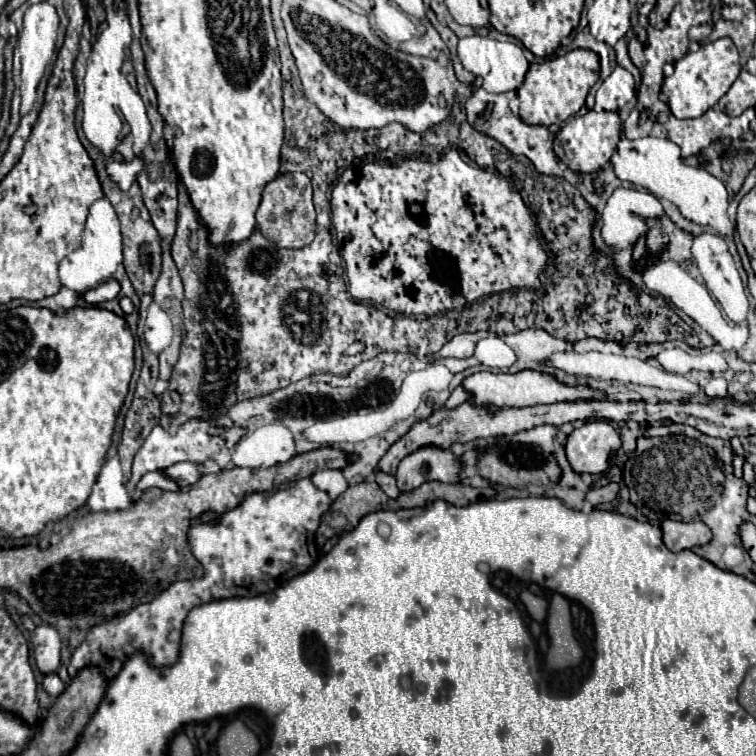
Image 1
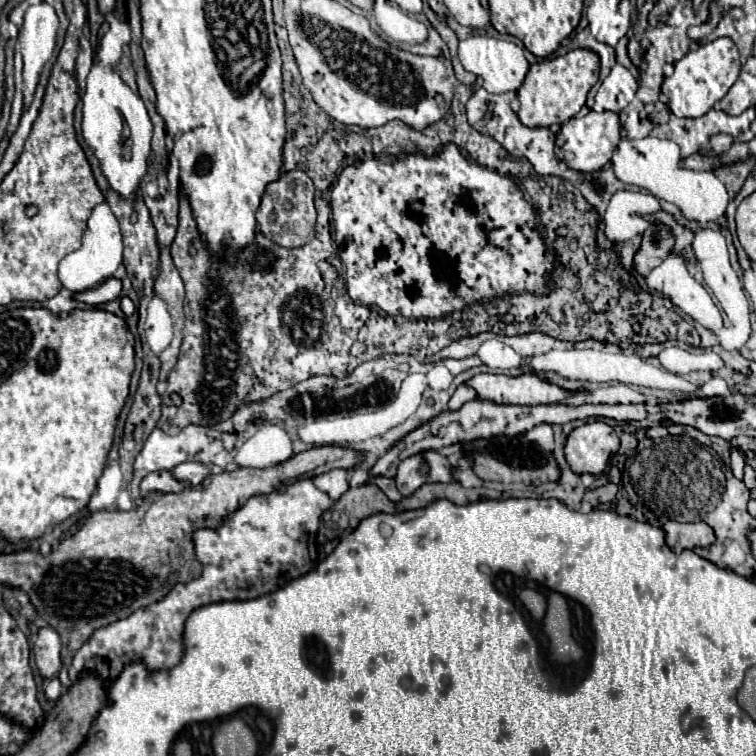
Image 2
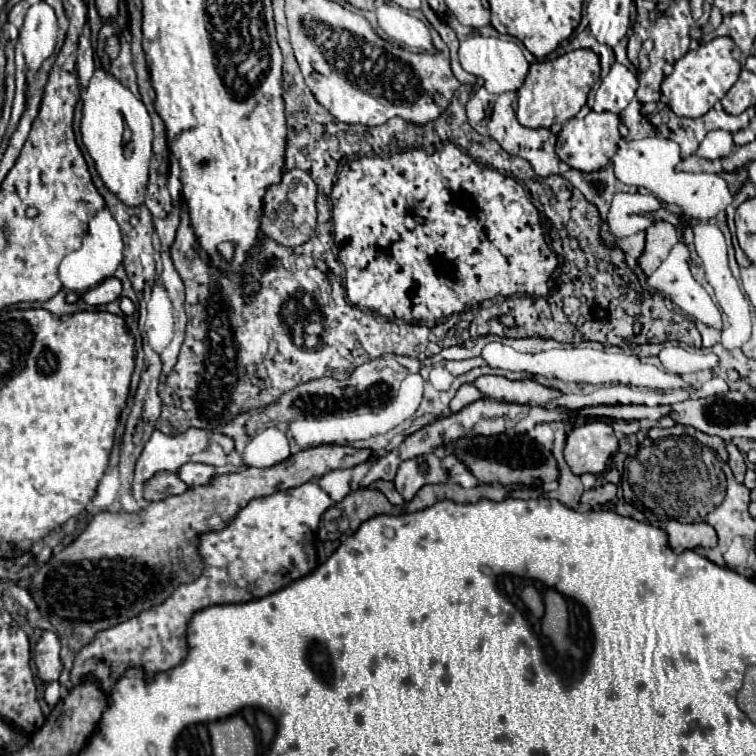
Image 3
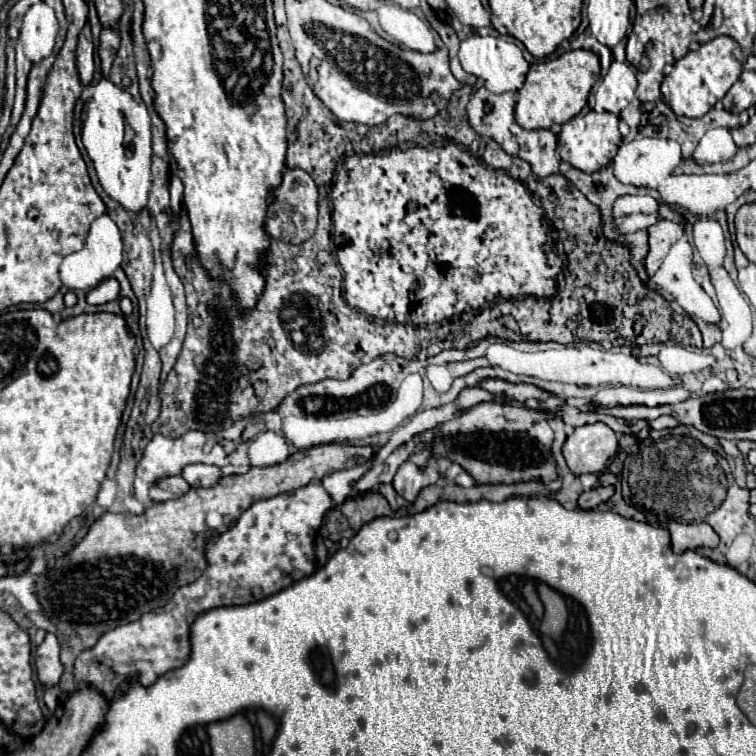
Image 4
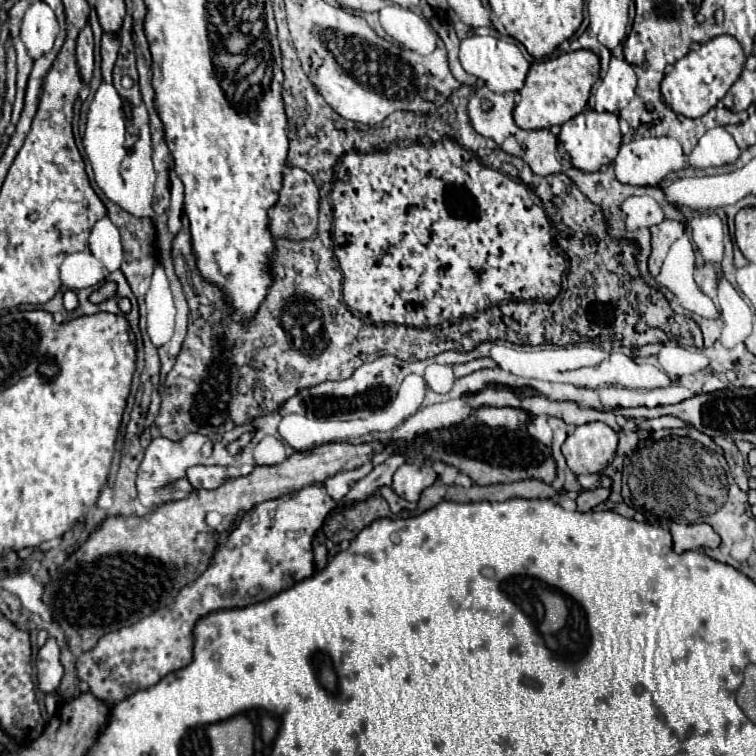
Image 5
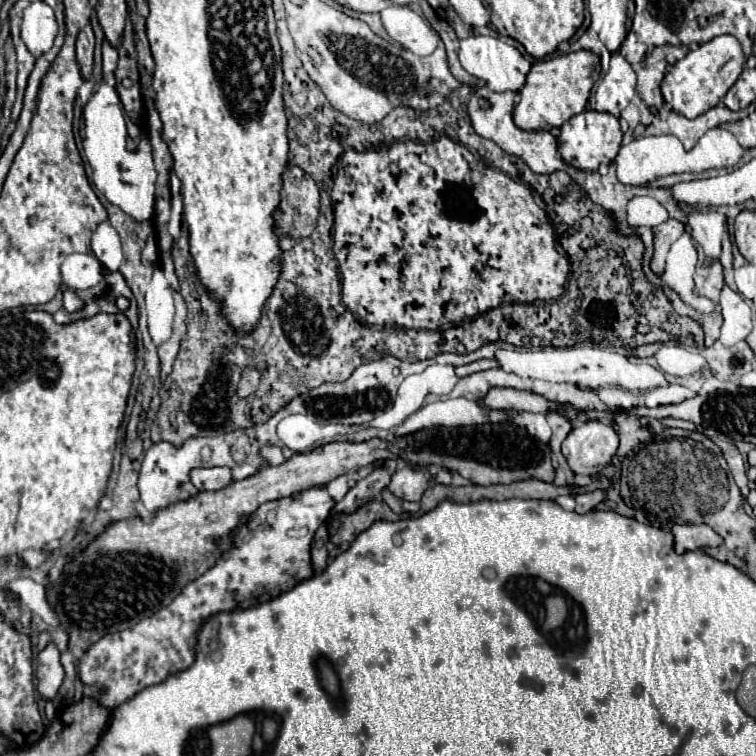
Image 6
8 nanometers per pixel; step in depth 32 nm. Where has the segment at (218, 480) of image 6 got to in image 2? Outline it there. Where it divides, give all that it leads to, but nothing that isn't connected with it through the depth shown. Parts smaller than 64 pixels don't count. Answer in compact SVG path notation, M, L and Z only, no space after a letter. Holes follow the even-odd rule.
M182 462L182 464L174 466L170 472L184 486L196 486L196 484L200 484L200 480L204 480L204 476L210 474L208 468L198 462Z

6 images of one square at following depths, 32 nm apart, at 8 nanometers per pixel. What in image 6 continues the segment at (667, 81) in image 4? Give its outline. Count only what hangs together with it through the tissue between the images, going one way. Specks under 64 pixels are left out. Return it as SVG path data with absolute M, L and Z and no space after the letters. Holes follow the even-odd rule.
M716 36L714 40L702 44L698 50L688 52L672 66L672 70L662 80L662 96L674 112L686 118L698 118L720 102L720 98L738 80L744 64L746 56L740 48L740 42L734 36Z

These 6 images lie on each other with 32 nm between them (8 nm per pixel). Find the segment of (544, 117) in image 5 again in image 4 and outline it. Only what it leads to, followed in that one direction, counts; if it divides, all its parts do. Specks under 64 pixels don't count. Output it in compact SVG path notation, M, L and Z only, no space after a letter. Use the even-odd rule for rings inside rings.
M572 50L554 60L540 60L530 66L524 86L518 90L516 122L522 128L538 130L550 128L552 124L564 124L574 118L588 100L590 88L600 76L600 60L590 50Z

